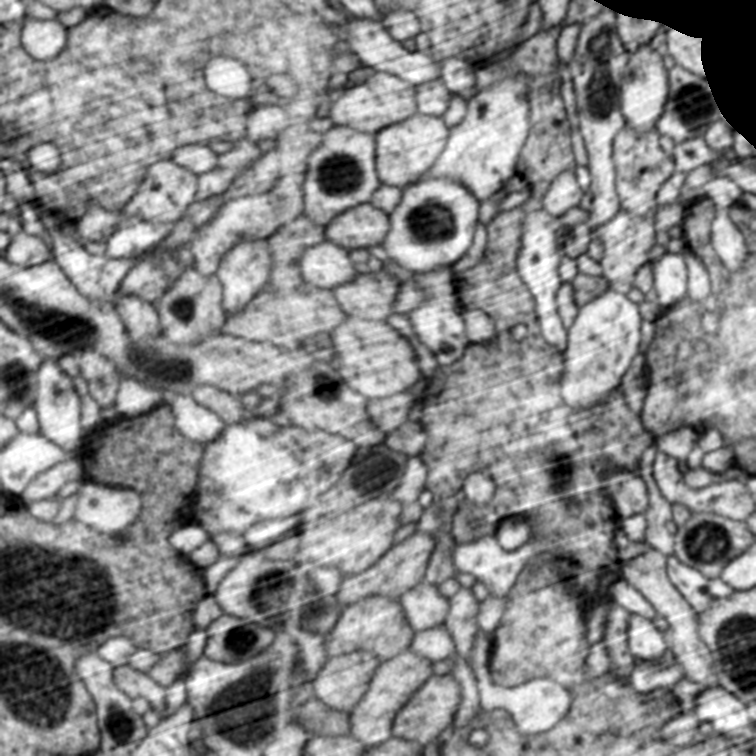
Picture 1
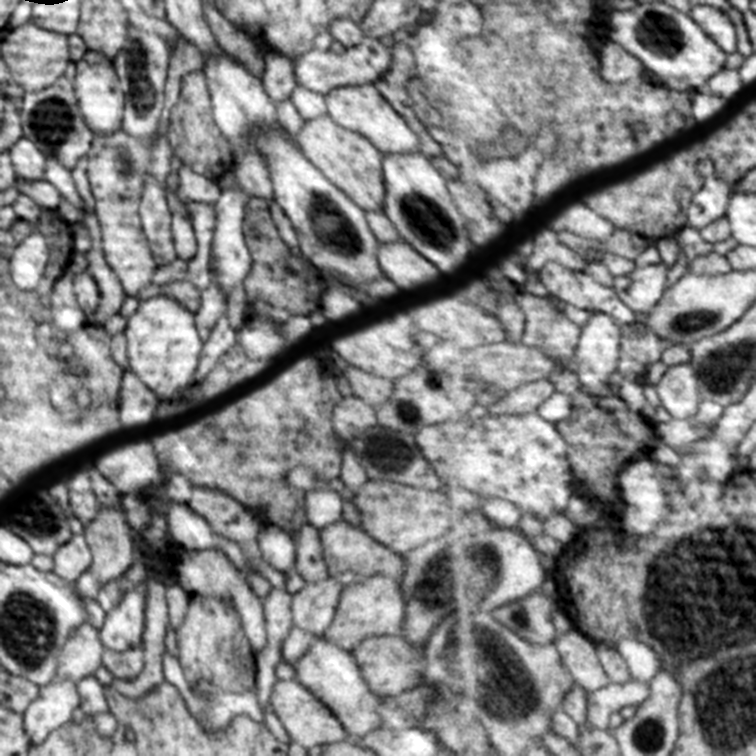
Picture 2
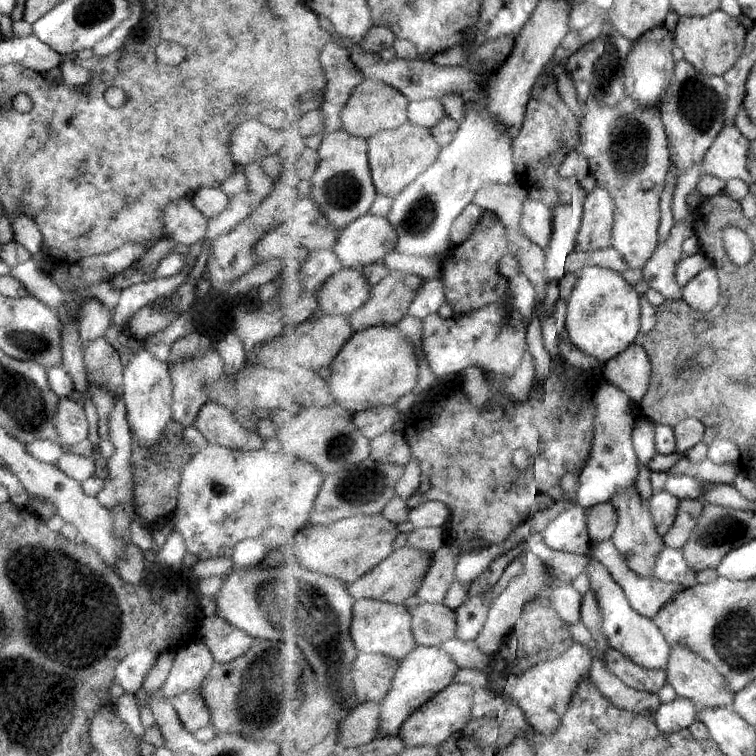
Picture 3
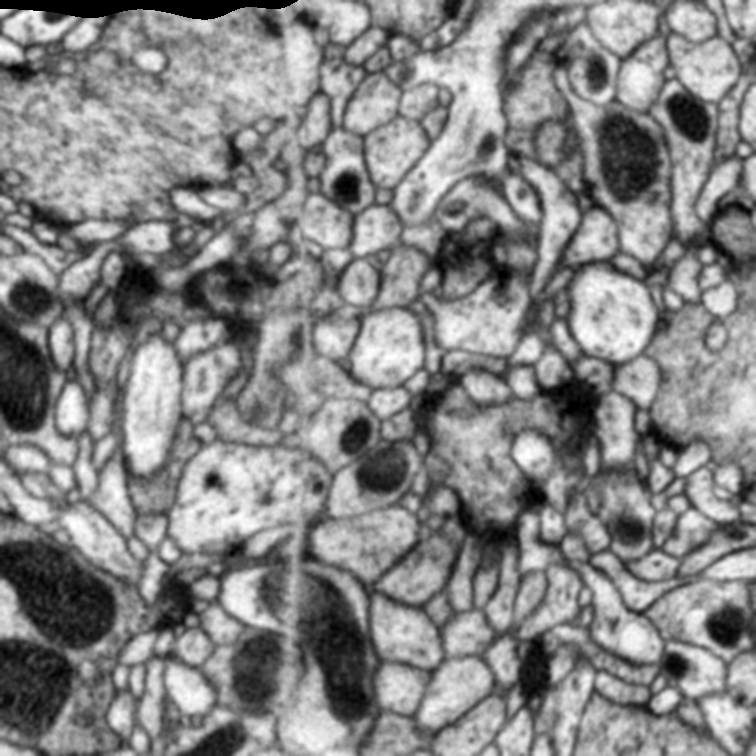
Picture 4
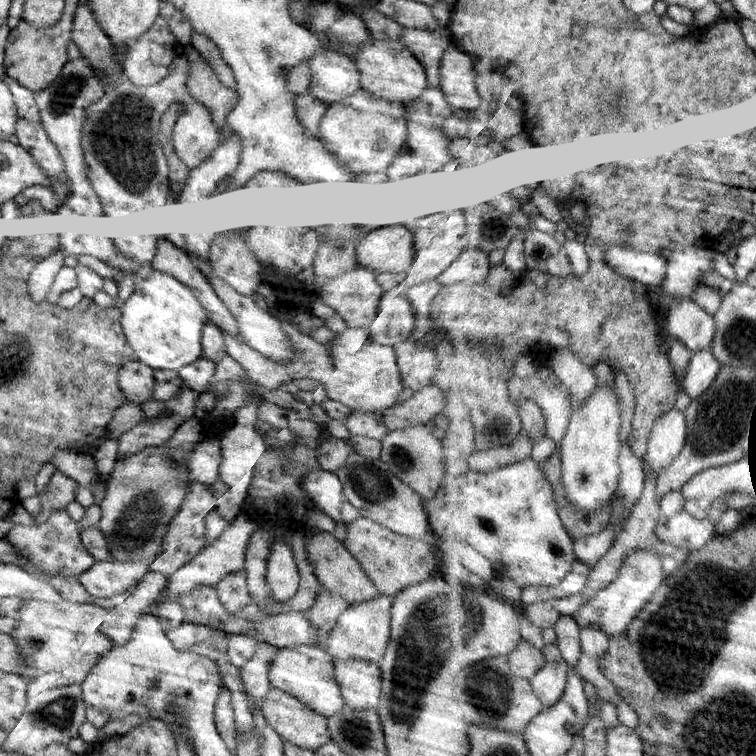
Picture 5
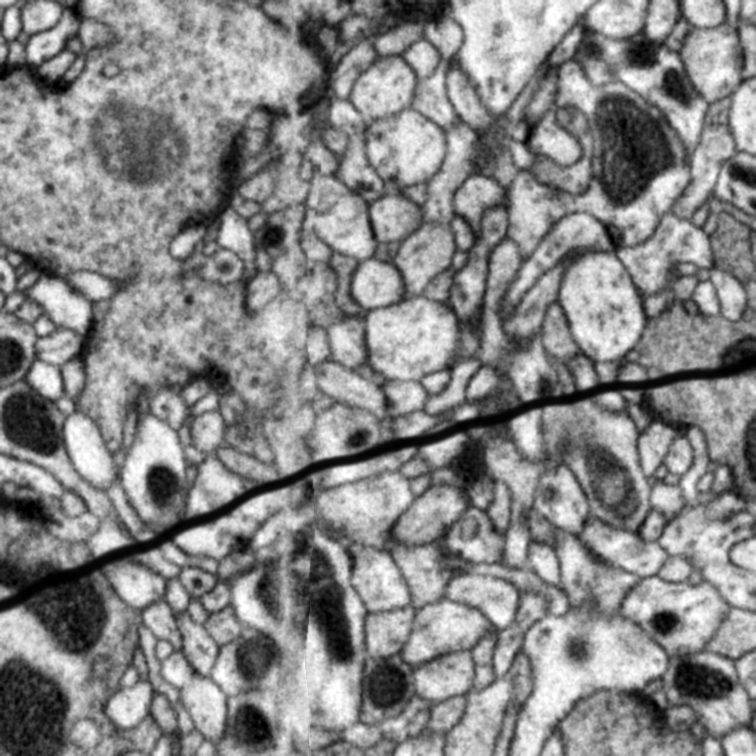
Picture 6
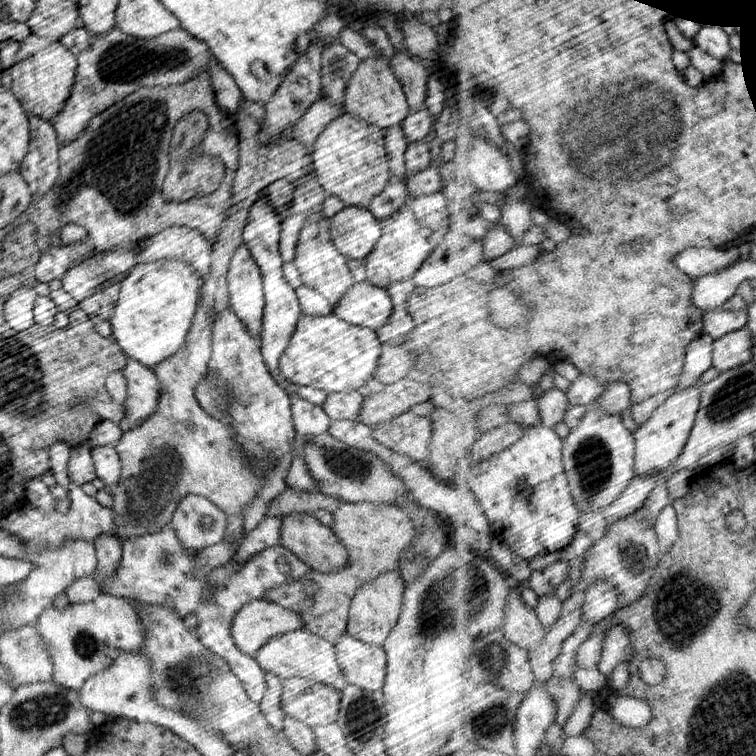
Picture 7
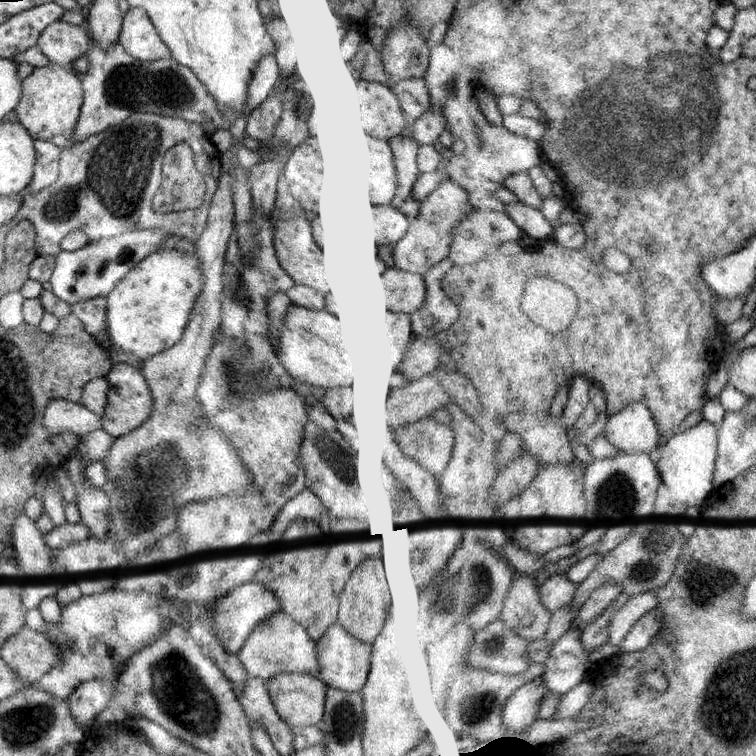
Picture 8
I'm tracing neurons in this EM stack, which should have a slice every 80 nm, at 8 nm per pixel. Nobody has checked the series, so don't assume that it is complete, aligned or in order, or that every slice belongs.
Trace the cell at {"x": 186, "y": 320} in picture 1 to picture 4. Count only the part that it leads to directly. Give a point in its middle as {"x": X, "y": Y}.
{"x": 204, "y": 375}

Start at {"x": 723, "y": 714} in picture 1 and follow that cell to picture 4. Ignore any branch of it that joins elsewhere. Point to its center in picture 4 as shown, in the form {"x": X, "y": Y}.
{"x": 733, "y": 724}

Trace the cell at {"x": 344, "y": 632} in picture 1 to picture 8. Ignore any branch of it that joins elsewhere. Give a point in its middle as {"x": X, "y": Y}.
{"x": 364, "y": 599}

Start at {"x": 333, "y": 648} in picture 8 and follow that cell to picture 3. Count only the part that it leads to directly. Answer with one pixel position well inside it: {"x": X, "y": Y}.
{"x": 373, "y": 677}

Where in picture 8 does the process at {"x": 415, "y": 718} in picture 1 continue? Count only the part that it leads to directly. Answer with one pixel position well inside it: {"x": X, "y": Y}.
{"x": 298, "y": 700}

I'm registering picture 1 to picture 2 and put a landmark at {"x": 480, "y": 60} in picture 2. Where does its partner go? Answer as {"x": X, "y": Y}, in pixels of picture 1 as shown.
{"x": 278, "y": 18}

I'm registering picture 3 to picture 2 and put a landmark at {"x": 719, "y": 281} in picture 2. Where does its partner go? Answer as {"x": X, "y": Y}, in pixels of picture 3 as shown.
{"x": 13, "y": 301}

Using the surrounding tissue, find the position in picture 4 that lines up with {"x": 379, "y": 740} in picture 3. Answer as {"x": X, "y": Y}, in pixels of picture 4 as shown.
{"x": 401, "y": 754}

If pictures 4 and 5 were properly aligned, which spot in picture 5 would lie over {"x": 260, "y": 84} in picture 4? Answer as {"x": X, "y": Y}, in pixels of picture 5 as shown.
{"x": 510, "y": 30}

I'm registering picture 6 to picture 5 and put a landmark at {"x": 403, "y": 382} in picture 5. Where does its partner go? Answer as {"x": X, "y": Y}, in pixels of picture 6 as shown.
{"x": 353, "y": 352}

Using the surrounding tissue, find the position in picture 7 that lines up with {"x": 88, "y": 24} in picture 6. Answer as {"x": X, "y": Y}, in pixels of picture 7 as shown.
{"x": 662, "y": 18}

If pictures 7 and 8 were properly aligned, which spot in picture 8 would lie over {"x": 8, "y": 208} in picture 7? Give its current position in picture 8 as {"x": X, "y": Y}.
{"x": 5, "y": 212}

